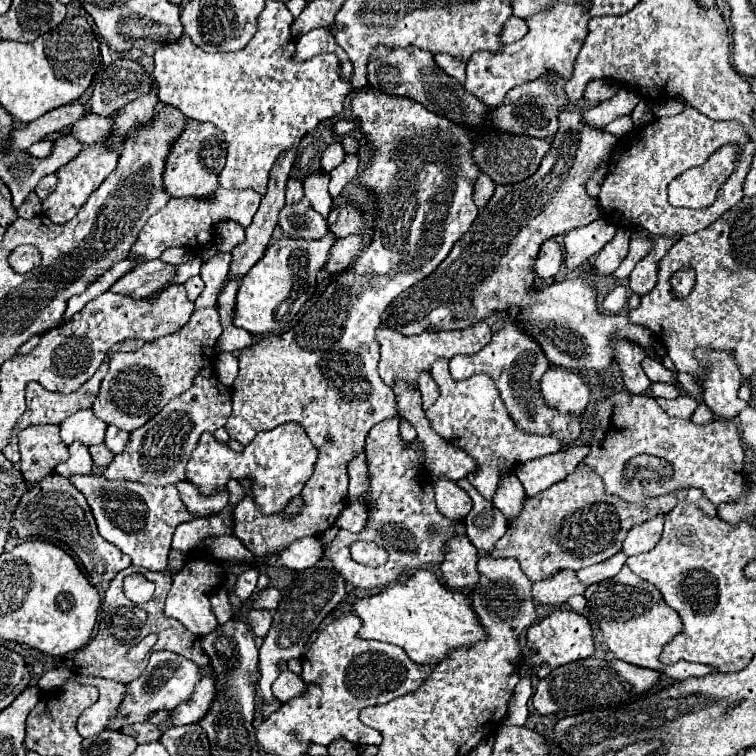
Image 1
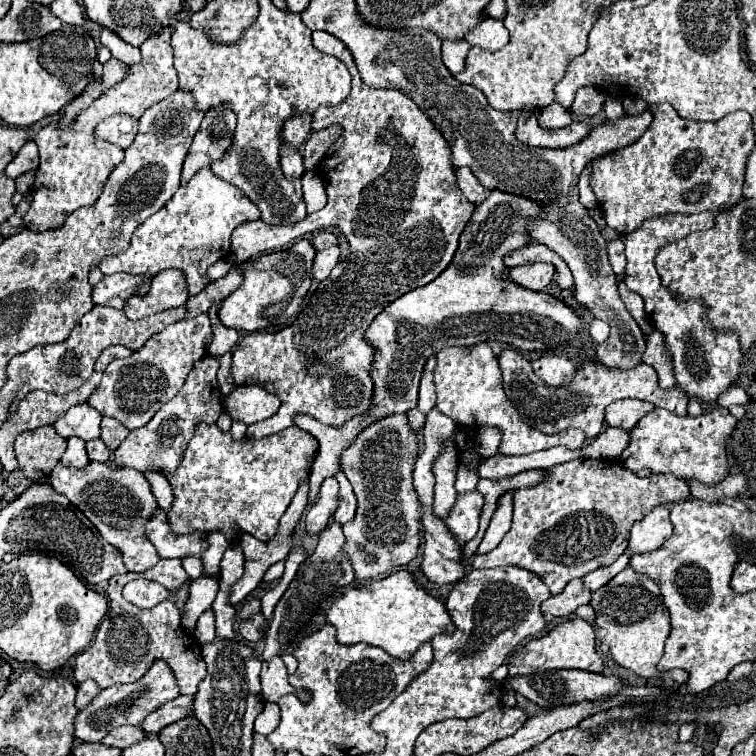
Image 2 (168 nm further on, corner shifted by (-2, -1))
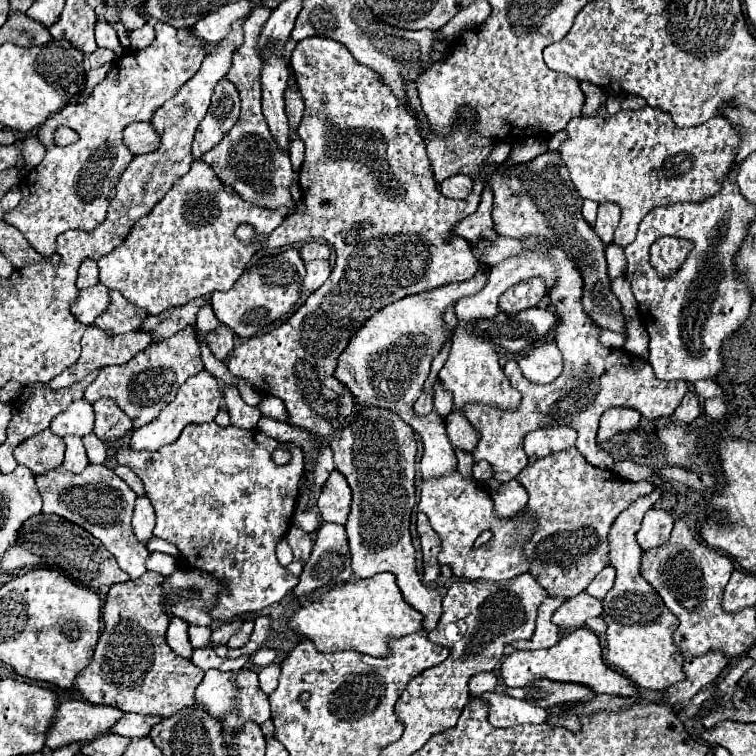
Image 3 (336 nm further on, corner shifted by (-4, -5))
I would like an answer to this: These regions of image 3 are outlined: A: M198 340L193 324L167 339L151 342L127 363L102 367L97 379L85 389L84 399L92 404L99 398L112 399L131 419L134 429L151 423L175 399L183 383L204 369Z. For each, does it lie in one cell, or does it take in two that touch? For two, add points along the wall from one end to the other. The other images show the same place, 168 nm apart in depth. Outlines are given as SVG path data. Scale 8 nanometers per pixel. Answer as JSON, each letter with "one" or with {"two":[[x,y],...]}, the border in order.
{"A":"one"}

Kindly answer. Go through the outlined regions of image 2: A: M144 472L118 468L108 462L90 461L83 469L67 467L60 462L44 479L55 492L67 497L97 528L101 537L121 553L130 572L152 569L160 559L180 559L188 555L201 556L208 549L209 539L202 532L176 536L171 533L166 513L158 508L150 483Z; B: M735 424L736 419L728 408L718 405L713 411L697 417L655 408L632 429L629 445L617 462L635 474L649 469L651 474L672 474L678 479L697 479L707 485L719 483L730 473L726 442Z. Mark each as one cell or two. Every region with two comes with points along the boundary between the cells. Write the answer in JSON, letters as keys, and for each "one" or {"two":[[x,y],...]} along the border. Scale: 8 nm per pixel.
{"A":{"two":[[158,508],[143,526],[143,531],[160,558]]},"B":"one"}

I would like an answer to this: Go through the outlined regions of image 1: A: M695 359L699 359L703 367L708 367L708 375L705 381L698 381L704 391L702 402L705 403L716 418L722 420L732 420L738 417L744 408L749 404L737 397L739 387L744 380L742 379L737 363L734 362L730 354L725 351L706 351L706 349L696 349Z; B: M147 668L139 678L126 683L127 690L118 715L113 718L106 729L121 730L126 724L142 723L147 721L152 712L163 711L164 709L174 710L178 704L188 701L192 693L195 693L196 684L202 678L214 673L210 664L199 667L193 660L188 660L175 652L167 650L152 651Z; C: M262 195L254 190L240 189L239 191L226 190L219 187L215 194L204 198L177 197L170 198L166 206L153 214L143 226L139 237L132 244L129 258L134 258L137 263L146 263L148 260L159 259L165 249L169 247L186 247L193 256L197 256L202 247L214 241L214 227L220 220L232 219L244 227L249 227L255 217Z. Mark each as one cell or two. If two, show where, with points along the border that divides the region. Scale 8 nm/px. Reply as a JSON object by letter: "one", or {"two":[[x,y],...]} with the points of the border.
{"A":"one","B":"one","C":"one"}

